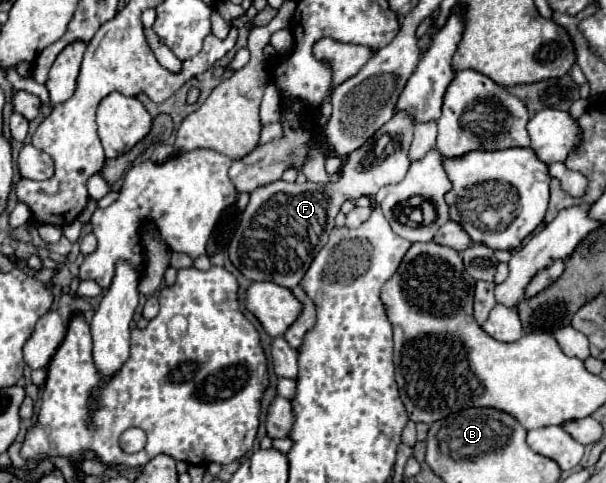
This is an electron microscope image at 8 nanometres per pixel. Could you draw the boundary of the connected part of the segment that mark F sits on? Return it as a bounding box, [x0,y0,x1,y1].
[229,112,413,288]

